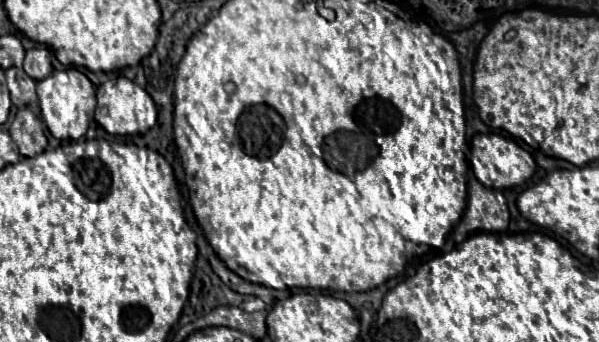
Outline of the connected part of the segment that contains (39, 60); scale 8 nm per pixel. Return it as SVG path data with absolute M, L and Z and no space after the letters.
M32 48L26 52L24 58L24 72L34 78L34 80L42 80L52 72L52 64L50 64L50 50L46 48Z

